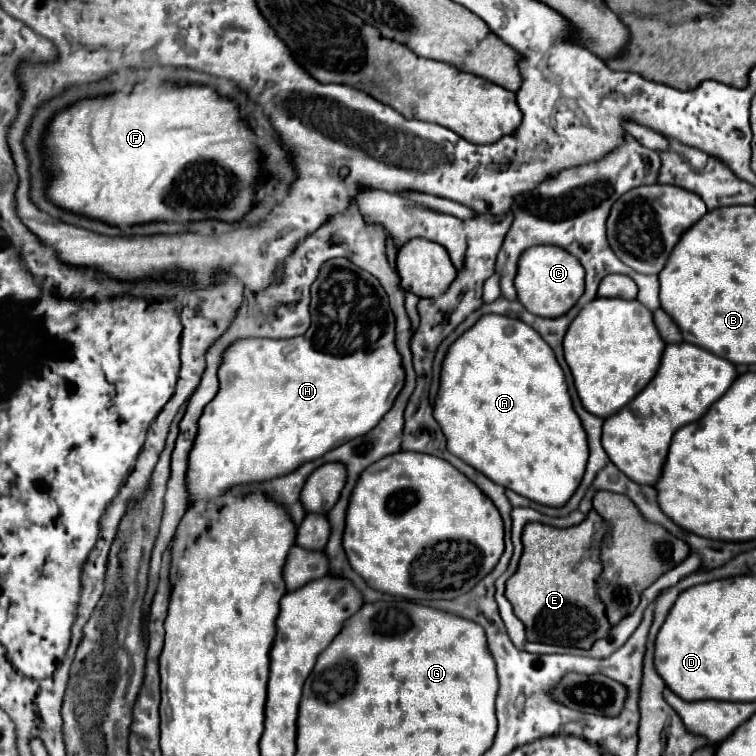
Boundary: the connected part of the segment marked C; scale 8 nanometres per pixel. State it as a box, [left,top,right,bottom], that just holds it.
[515,244,585,318]

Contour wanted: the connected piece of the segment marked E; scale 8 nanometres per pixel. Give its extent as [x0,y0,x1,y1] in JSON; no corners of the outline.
[505,510,611,648]

